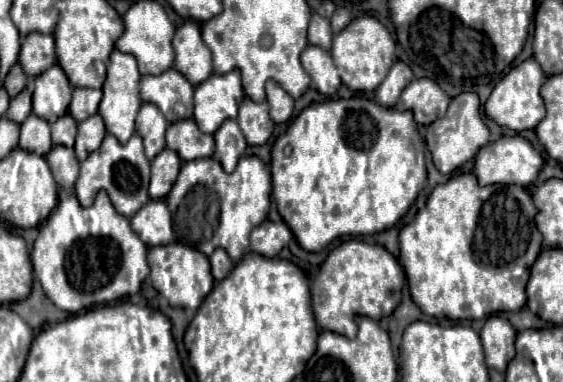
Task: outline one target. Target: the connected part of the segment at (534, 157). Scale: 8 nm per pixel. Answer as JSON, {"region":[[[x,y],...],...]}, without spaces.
{"region":[[[503,136],[495,142],[485,144],[479,154],[475,156],[475,176],[481,186],[487,184],[517,184],[517,186],[529,186],[537,180],[537,174],[543,166],[541,154],[533,148],[529,140],[523,136]]]}

